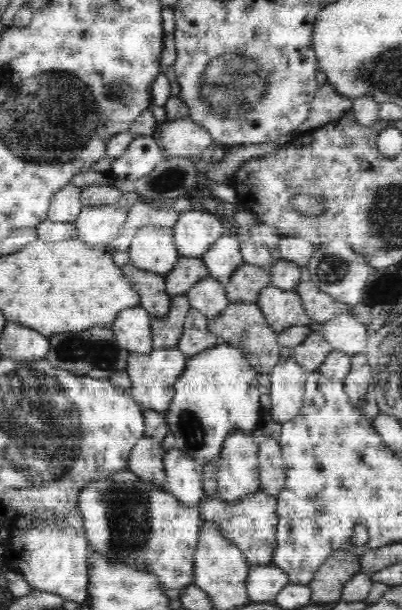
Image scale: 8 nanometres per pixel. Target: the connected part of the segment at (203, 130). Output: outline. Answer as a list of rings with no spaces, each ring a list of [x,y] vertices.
[[[186,118],[167,120],[161,127],[161,144],[169,155],[198,158],[215,145],[209,130],[196,120]]]

